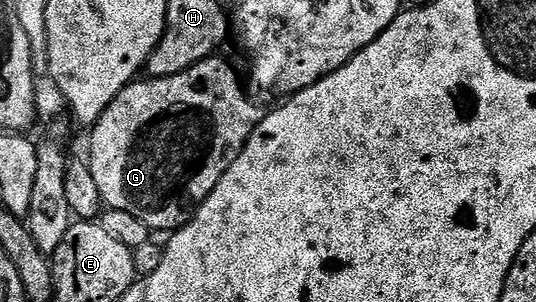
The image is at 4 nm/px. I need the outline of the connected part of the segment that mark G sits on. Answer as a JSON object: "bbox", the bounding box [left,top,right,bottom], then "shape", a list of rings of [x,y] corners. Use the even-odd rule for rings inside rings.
{"bbox":[86,54,262,234],"shape":[[[213,54],[207,56],[202,62],[190,66],[190,70],[182,70],[180,74],[137,78],[132,83],[127,84],[118,94],[118,98],[114,98],[114,102],[110,102],[110,106],[98,118],[98,122],[91,125],[92,141],[88,144],[86,163],[92,172],[94,182],[98,182],[100,199],[109,209],[117,208],[126,214],[134,214],[134,218],[146,222],[149,230],[161,228],[164,234],[168,234],[177,228],[183,228],[185,224],[191,221],[196,209],[200,207],[200,203],[211,194],[214,186],[218,186],[222,174],[226,174],[226,170],[230,170],[230,166],[236,161],[241,150],[244,149],[244,143],[250,138],[250,134],[255,128],[259,126],[261,119],[262,112],[259,112],[252,105],[252,100],[248,97],[247,90],[240,85],[240,78],[235,70],[220,57],[220,54]]]}

